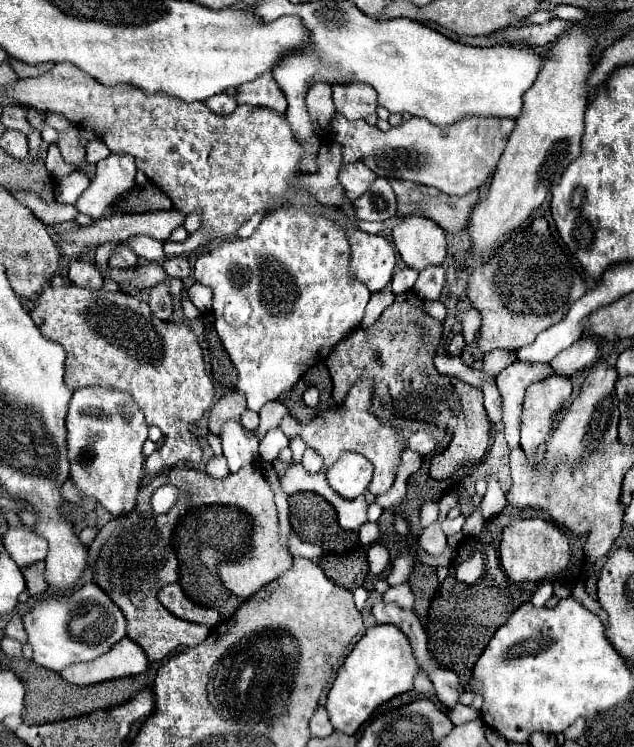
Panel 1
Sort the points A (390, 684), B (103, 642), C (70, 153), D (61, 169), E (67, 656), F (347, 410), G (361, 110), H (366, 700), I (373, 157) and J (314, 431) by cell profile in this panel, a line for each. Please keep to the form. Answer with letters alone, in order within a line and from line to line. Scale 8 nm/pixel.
A H
B E
C
D
F J
G
I

